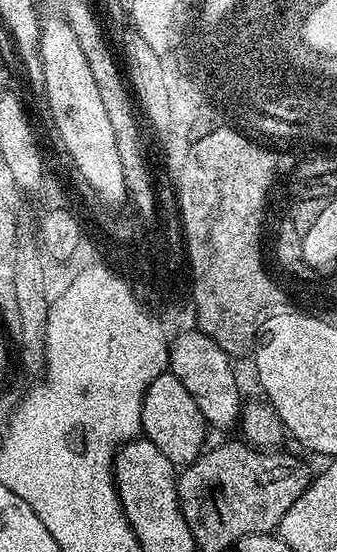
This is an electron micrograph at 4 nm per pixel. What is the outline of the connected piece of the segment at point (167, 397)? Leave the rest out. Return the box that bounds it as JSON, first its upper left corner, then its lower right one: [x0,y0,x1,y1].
[140,372,206,468]

